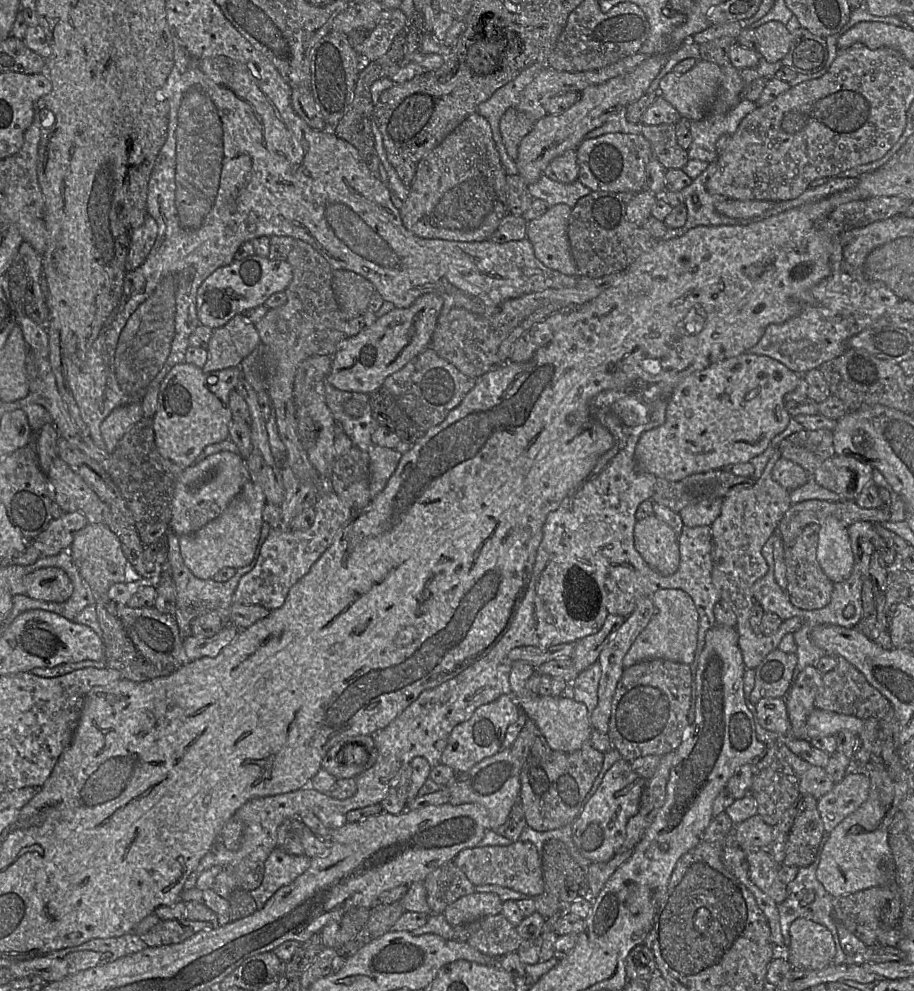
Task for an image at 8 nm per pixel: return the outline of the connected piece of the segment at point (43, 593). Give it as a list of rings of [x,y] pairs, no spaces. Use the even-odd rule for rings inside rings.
[[[46,567],[27,574],[23,579],[25,595],[36,600],[64,603],[73,593],[73,584],[60,568]]]

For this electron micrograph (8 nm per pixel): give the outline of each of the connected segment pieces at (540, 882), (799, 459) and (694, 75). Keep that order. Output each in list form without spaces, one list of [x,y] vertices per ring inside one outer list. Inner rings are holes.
[[[517,840],[510,845],[466,848],[455,856],[453,862],[474,886],[499,885],[521,892],[530,898],[545,893],[541,858],[531,842]]]
[[[803,429],[783,439],[777,449],[781,457],[812,473],[823,461],[835,455],[833,432]]]
[[[699,60],[691,70],[682,75],[671,71],[663,77],[659,85],[659,94],[679,112],[682,118],[690,121],[700,121],[706,116],[707,110],[715,98],[720,76],[719,65]]]

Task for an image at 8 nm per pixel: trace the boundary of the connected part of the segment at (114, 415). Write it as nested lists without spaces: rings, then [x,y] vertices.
[[[132,403],[115,408],[101,425],[101,434],[106,451],[113,453],[124,435],[142,420],[141,403]]]

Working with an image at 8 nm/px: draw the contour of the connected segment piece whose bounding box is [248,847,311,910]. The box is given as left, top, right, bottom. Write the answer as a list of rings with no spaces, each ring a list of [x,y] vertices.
[[[275,847],[264,862],[264,875],[260,886],[248,891],[258,910],[273,894],[283,886],[289,885],[302,875],[311,864],[311,859],[303,855],[291,855],[280,847]]]

